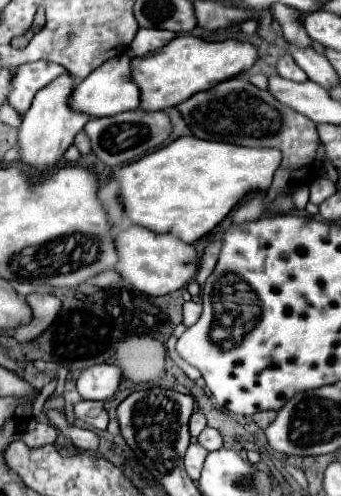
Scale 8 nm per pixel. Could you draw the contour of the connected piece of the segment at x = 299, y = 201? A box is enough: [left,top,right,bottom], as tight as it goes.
[292,186,308,212]

